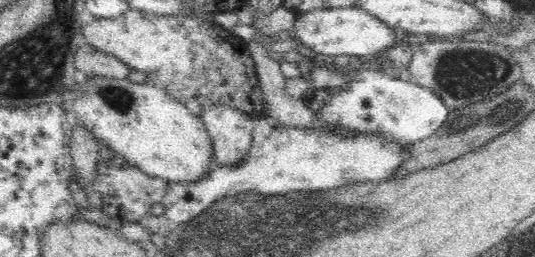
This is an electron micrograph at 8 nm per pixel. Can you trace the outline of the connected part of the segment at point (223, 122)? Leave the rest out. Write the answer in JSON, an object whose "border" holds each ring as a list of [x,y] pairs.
{"border":[[[222,104],[209,106],[199,118],[209,132],[215,162],[232,166],[247,155],[252,144],[253,117]]]}

